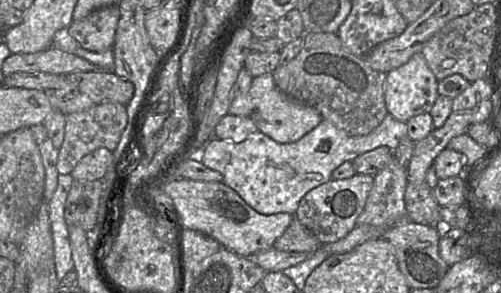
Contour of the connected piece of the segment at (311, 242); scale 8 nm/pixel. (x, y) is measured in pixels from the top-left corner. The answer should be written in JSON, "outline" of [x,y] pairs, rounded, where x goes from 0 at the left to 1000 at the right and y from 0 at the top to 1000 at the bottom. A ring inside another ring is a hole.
{"outline":[[[585,737],[579,768],[543,843],[559,857],[625,863],[641,840],[635,812]]]}

